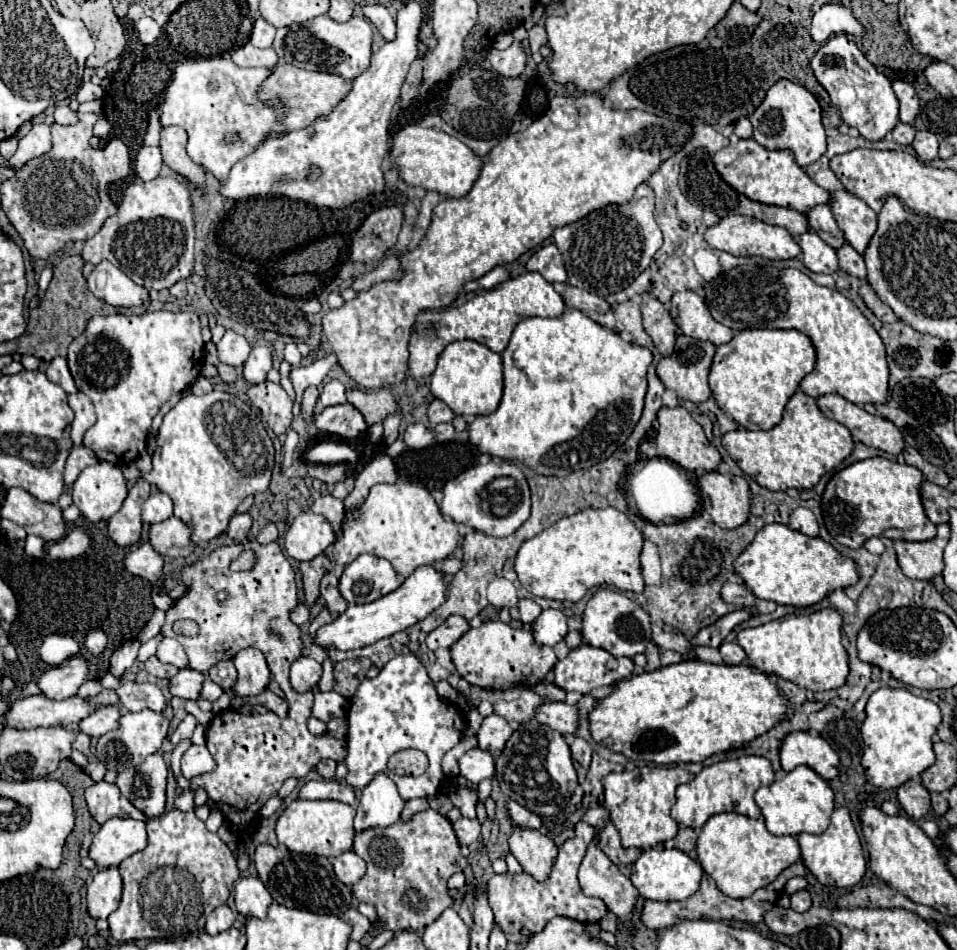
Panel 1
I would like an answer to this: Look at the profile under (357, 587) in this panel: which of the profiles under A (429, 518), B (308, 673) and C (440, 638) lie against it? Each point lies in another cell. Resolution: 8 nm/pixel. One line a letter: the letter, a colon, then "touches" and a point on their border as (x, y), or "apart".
A: touches (377, 557)
B: apart
C: apart

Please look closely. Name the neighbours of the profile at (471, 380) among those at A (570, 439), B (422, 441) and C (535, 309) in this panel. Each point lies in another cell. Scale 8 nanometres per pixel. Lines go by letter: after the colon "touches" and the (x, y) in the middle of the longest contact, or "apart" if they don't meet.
A: touches (502, 390)
B: apart
C: touches (463, 339)

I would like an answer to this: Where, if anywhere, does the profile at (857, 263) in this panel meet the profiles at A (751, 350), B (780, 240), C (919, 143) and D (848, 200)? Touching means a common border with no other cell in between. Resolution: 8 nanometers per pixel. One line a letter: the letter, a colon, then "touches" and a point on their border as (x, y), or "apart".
A: apart
B: apart
C: apart
D: touches (853, 248)

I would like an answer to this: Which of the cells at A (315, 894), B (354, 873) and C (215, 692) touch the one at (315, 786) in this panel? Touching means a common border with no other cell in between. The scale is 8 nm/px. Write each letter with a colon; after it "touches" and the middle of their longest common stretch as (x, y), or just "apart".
A: apart
B: apart
C: apart

